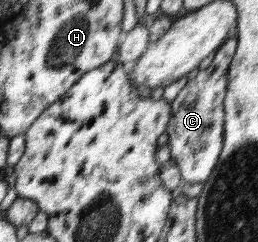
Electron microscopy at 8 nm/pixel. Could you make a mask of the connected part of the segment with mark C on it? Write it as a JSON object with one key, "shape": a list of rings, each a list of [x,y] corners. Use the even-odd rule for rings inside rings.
{"shape":[[[232,35],[215,50],[214,59],[204,70],[196,70],[183,89],[171,102],[172,114],[165,131],[165,142],[170,147],[170,164],[180,170],[181,181],[187,184],[204,183],[216,167],[224,142],[224,105],[227,91],[227,72],[235,55],[237,37]]]}

